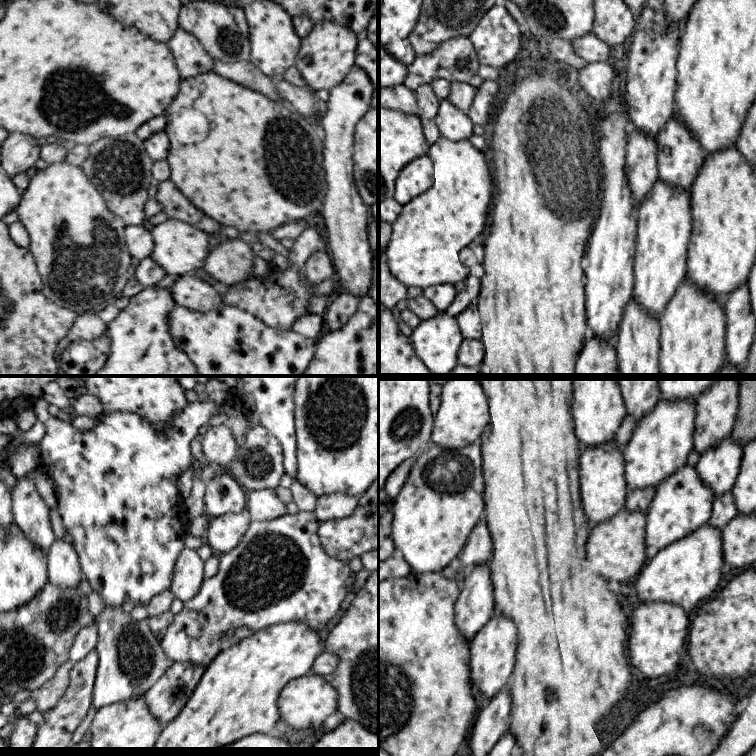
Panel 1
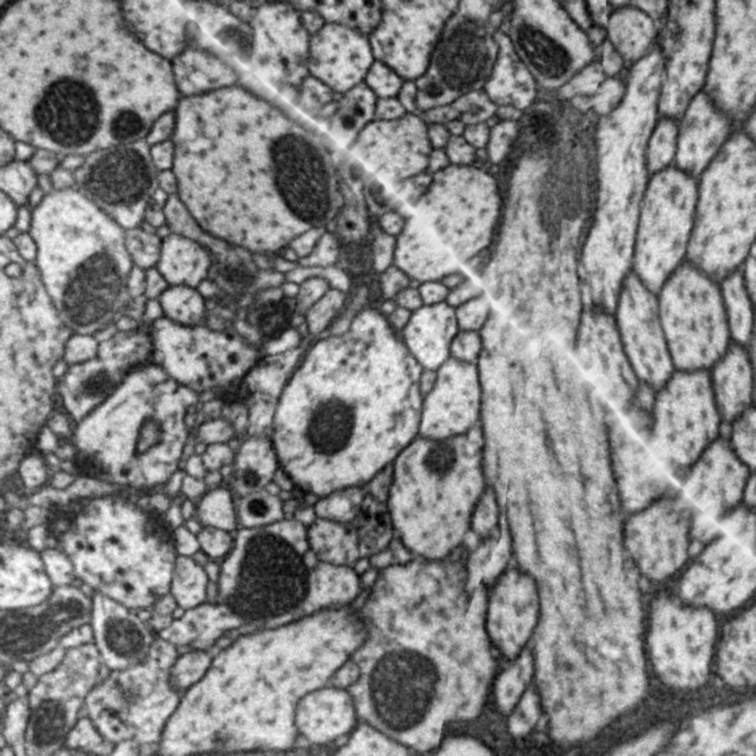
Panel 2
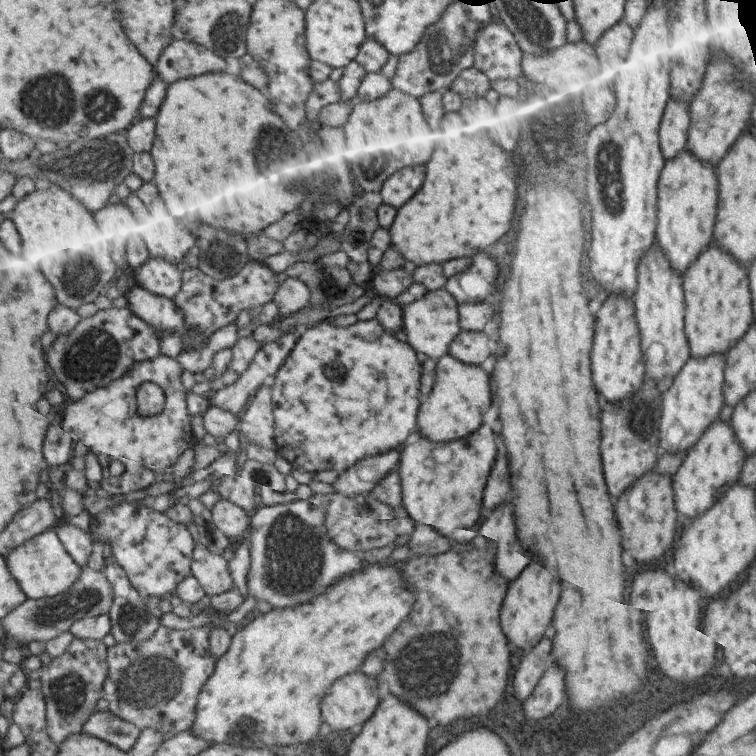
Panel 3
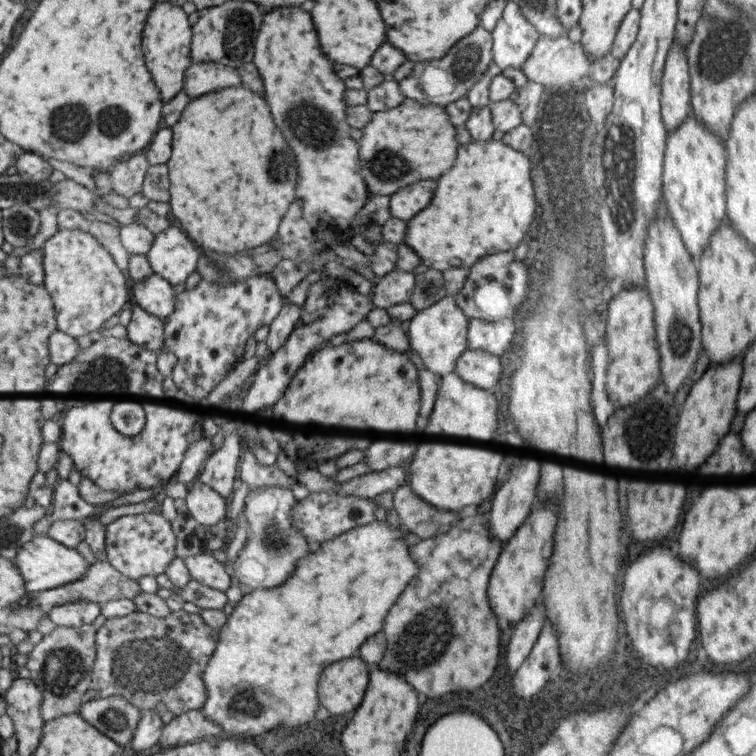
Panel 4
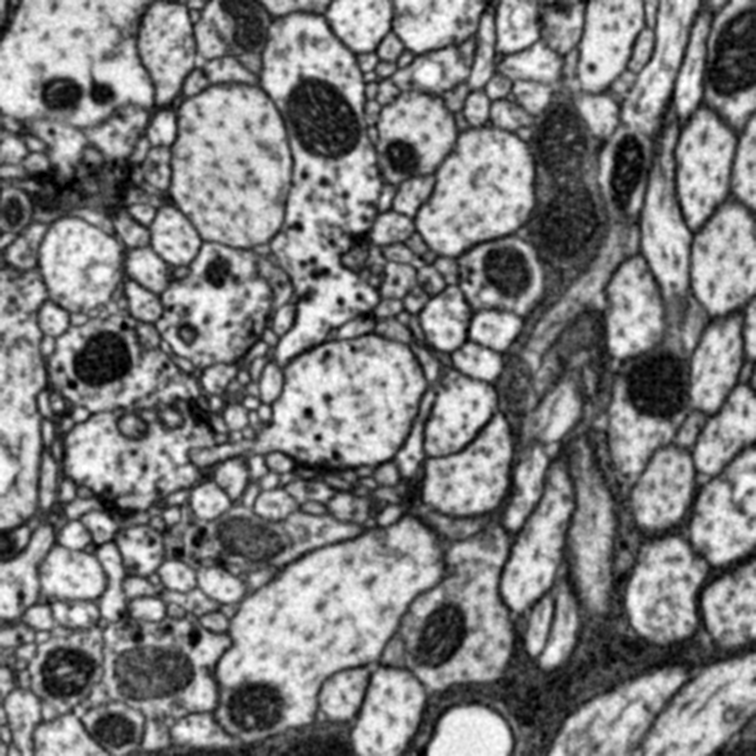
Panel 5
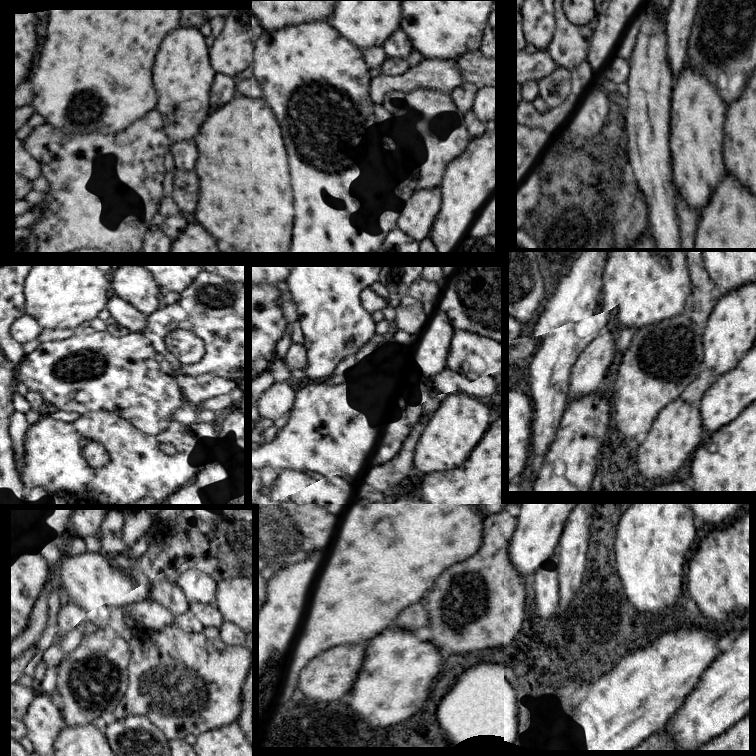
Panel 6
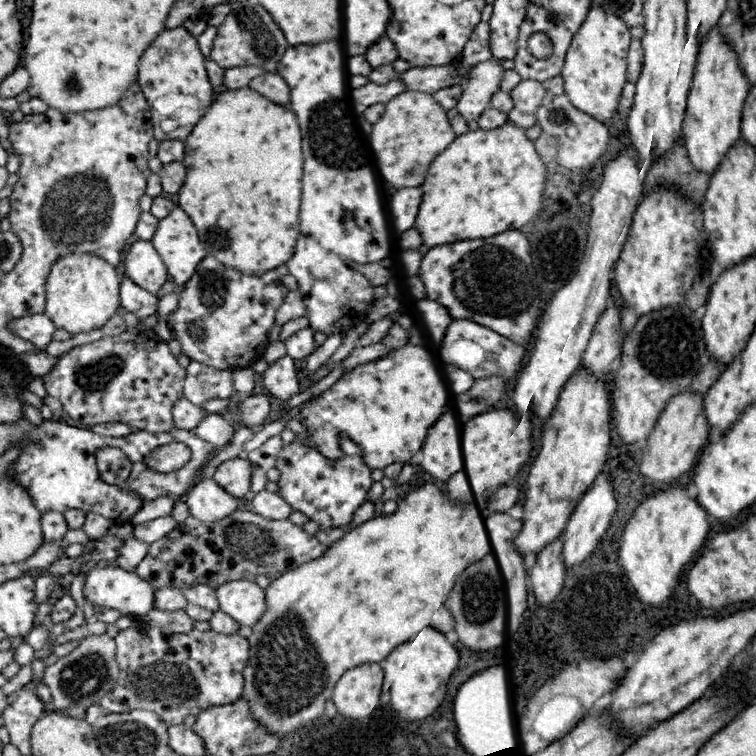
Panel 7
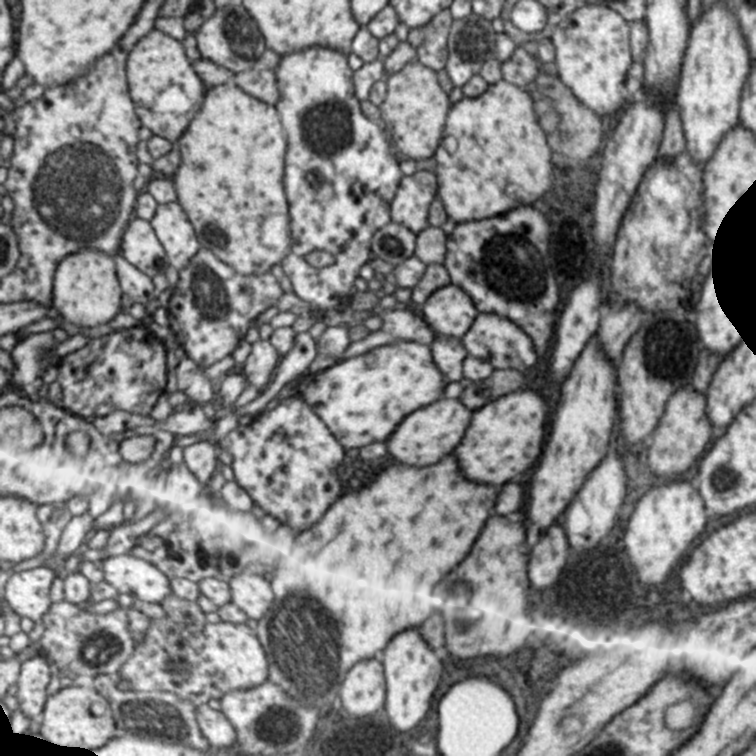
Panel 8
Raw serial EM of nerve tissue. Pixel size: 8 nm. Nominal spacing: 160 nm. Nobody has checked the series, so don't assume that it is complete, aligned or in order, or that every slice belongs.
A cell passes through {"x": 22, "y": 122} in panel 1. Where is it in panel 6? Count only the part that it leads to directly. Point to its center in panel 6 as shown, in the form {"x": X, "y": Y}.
{"x": 108, "y": 23}

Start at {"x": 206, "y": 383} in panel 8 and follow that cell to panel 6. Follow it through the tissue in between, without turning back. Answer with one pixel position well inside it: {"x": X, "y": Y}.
{"x": 198, "y": 388}

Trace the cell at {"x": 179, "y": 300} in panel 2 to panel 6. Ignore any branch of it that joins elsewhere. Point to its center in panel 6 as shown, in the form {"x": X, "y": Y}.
{"x": 135, "y": 284}

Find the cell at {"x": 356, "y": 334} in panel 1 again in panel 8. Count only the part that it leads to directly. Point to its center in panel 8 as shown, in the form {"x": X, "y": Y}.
{"x": 368, "y": 395}

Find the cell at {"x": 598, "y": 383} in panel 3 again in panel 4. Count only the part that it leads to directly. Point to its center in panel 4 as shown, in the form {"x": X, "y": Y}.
{"x": 633, "y": 366}

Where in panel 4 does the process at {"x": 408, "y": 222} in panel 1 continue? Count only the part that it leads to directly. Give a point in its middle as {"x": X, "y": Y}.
{"x": 485, "y": 204}

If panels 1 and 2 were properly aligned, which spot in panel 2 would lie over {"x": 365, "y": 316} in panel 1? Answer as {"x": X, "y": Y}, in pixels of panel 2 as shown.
{"x": 361, "y": 320}

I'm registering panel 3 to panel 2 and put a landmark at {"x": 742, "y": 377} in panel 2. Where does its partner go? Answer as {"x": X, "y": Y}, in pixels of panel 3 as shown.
{"x": 747, "y": 381}

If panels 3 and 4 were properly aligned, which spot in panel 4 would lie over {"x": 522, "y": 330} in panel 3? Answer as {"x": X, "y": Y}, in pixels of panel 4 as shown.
{"x": 531, "y": 347}

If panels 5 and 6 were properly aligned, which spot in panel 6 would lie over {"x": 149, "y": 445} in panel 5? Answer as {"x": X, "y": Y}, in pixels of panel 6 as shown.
{"x": 131, "y": 444}

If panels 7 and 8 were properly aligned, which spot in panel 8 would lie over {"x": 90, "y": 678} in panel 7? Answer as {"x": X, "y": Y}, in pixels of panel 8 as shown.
{"x": 99, "y": 654}

